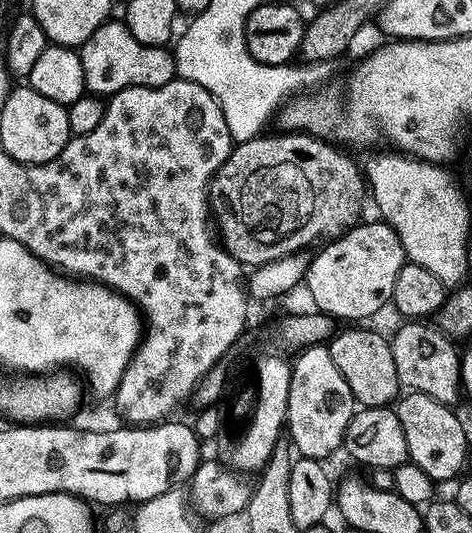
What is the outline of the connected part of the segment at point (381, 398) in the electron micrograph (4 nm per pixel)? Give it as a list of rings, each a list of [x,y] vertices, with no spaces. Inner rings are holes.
[[[346,327],[335,332],[328,342],[328,348],[336,367],[344,379],[348,379],[348,387],[352,387],[352,395],[362,409],[385,409],[393,406],[403,392],[400,375],[396,375],[396,361],[392,359],[392,347],[387,338],[373,333],[370,327]]]

